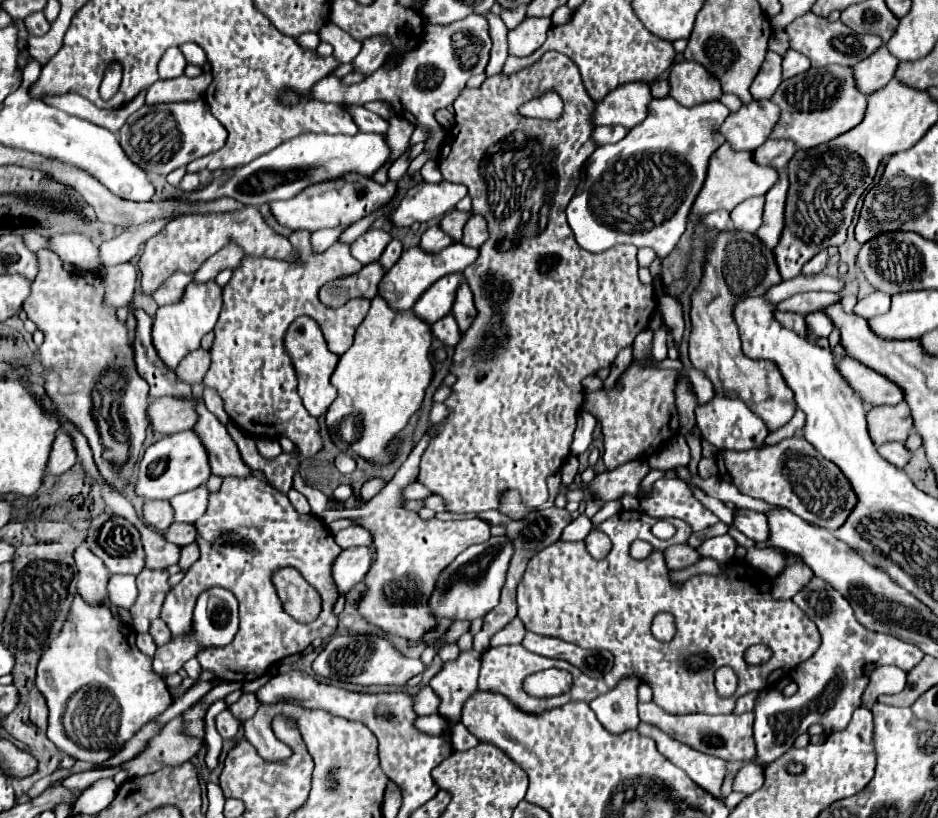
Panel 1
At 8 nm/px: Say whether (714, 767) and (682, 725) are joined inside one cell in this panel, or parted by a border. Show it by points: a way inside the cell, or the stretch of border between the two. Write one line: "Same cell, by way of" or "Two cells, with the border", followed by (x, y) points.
Two cells, with the border (641, 722), (653, 724), (662, 732), (674, 738), (674, 740), (679, 740), (693, 749), (704, 752), (704, 754), (717, 756), (727, 763)

